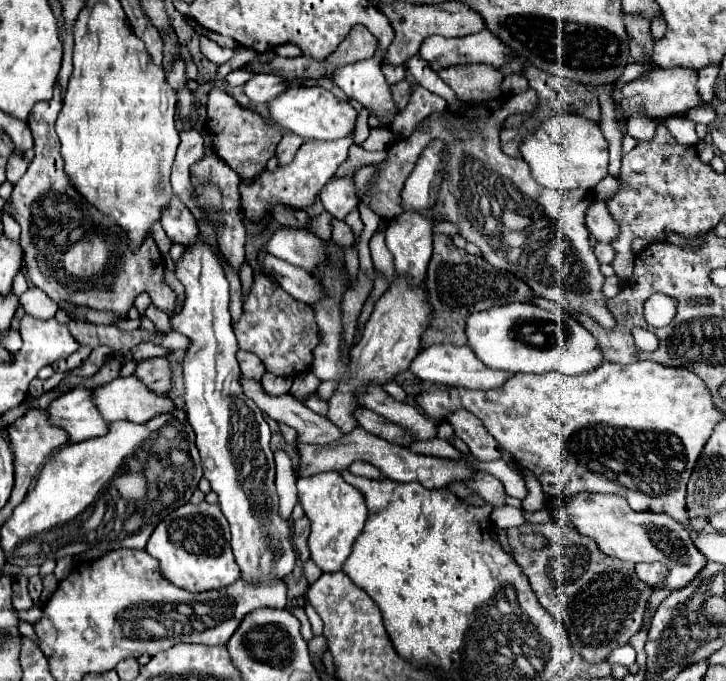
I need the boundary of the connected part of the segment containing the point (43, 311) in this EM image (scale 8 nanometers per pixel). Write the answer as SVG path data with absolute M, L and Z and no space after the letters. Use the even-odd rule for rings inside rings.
M30 286L22 296L20 296L20 306L24 308L24 312L30 316L36 316L38 320L48 320L54 318L54 300L50 300L50 296L46 296L42 290L38 290L36 286Z

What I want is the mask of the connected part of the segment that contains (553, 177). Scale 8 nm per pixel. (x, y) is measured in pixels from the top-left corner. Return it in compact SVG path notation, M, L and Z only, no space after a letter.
M558 114L552 120L542 120L542 124L520 142L520 154L530 164L534 180L554 190L592 190L608 174L608 142L600 124L584 116Z

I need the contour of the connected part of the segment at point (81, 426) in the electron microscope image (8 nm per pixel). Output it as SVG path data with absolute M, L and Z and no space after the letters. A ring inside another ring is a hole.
M82 386L54 398L46 408L46 414L50 424L62 428L70 436L70 442L82 442L108 432L108 422L90 402L90 390Z

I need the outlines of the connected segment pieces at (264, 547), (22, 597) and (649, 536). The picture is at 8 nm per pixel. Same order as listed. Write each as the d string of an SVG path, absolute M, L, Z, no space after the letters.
M202 234L196 242L184 250L180 260L174 262L174 274L184 286L184 306L170 320L172 330L188 336L190 346L184 354L184 386L186 386L186 412L188 422L196 432L196 448L200 450L204 478L210 482L212 490L218 494L218 504L232 528L232 550L236 562L242 570L244 580L258 580L268 576L284 578L292 572L296 562L296 552L292 546L290 522L278 516L278 496L274 490L274 456L270 450L270 428L262 416L262 410L250 400L240 384L240 366L236 360L238 344L234 330L230 326L230 284L226 280L222 256L216 246L206 244Z
M18 576L14 580L14 596L12 596L12 604L16 610L30 610L34 606L34 602L30 600L28 596L28 590L26 590L26 584L28 584L28 578L26 576Z
M578 494L568 500L568 506L560 510L562 524L572 524L580 534L590 536L596 540L598 548L614 558L626 562L660 562L668 568L664 578L664 588L674 592L684 588L702 572L706 566L706 558L698 552L692 544L686 528L678 524L674 518L664 514L650 514L650 512L636 512L628 506L622 496L616 494Z

